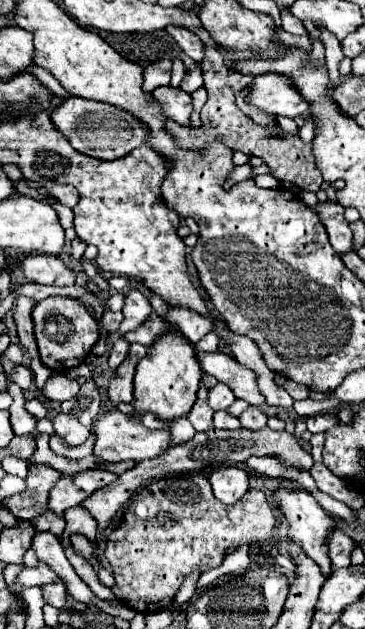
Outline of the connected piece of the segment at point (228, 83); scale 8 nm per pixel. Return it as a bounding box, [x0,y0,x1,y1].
[166,46,324,192]

